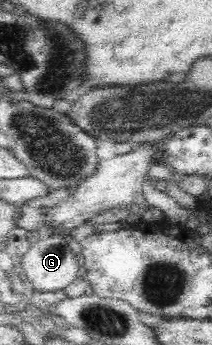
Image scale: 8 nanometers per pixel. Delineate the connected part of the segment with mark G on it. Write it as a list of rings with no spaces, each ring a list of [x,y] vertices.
[[[44,235],[40,240],[30,245],[21,258],[21,265],[24,268],[23,276],[31,282],[34,290],[57,291],[66,288],[78,277],[81,261],[80,256],[66,245],[64,237]]]

